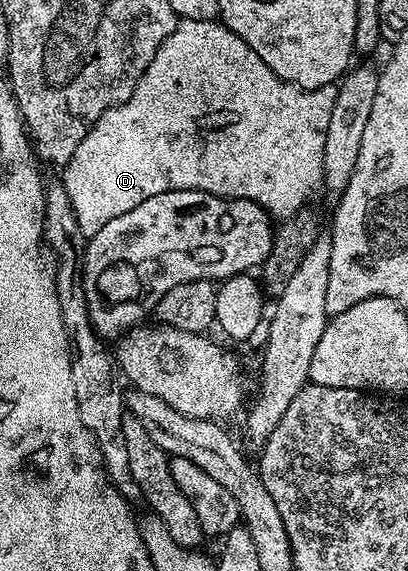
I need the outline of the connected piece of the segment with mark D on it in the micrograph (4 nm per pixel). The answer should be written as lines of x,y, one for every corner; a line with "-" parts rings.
205,20
176,21
175,30
164,40
161,48
157,48
157,56
153,56
153,60
149,64
149,68
145,68
141,80
137,80
137,88
133,88
133,96
129,96
129,100
125,100
125,104
106,110
95,121
93,128
85,136
85,140
81,140
81,144
77,144
77,152
73,152
73,156
67,161
67,165
62,167
61,174
63,175
61,175
61,181
65,192
69,192
69,204
73,204
73,216
77,216
77,225
80,226
84,239
89,239
97,232
101,232
101,228
105,228
105,224
109,224
109,220
113,220
113,216
121,216
121,212
129,212
129,208
137,208
137,204
141,204
141,200
149,200
149,196
157,196
161,192
169,192
170,190
204,190
218,198
247,198
251,202
258,202
264,210
270,212
276,219
286,220
292,218
297,209
295,198
297,200
302,199
304,192
307,190
307,157
303,157
302,160
291,158
291,150
283,150
283,85
286,83
284,78
278,78
276,74
272,74
271,69
263,65
261,56
257,56
257,52
253,52
253,48
249,48
249,44
245,44
245,40
241,40
241,36
234,34
222,22
218,20
213,22
206,22

